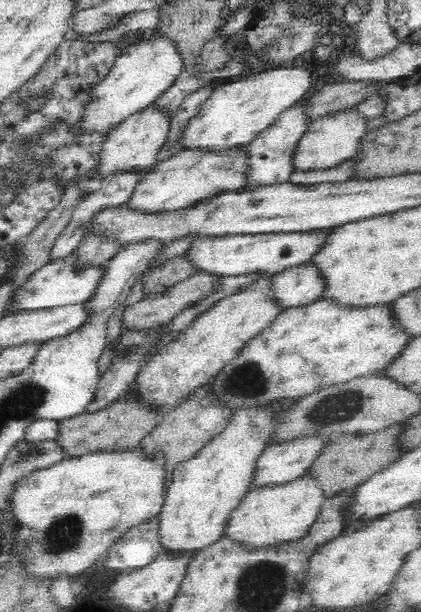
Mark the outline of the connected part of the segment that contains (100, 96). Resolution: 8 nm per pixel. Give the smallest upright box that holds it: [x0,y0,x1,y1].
[78,33,184,134]

